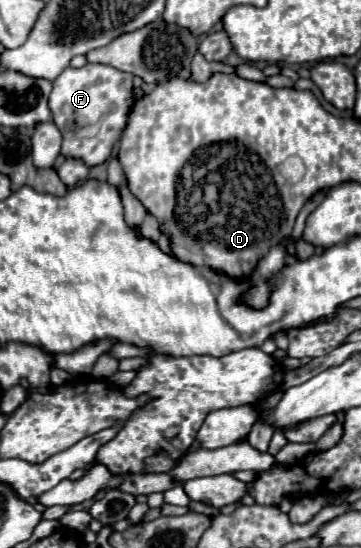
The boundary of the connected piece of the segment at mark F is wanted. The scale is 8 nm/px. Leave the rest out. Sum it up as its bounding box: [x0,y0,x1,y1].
[48,64,134,168]

